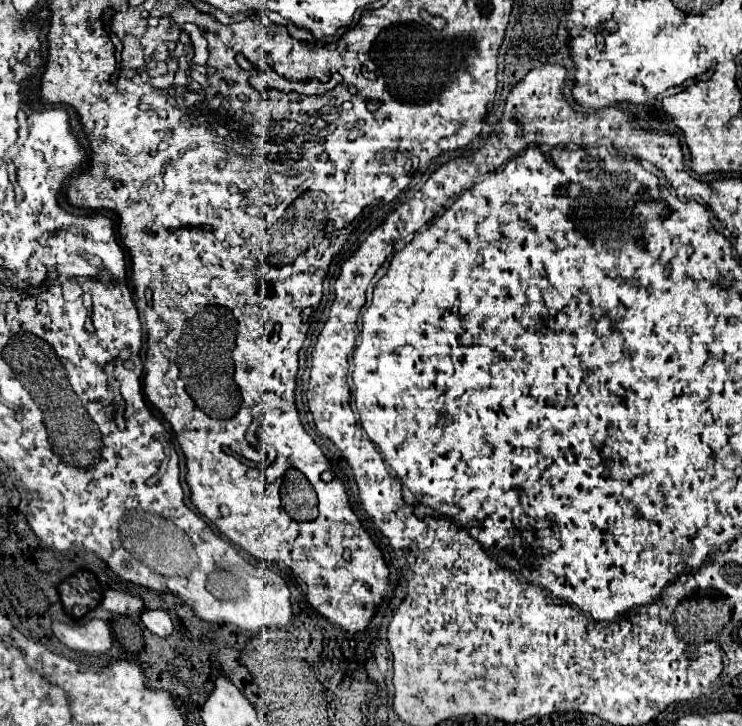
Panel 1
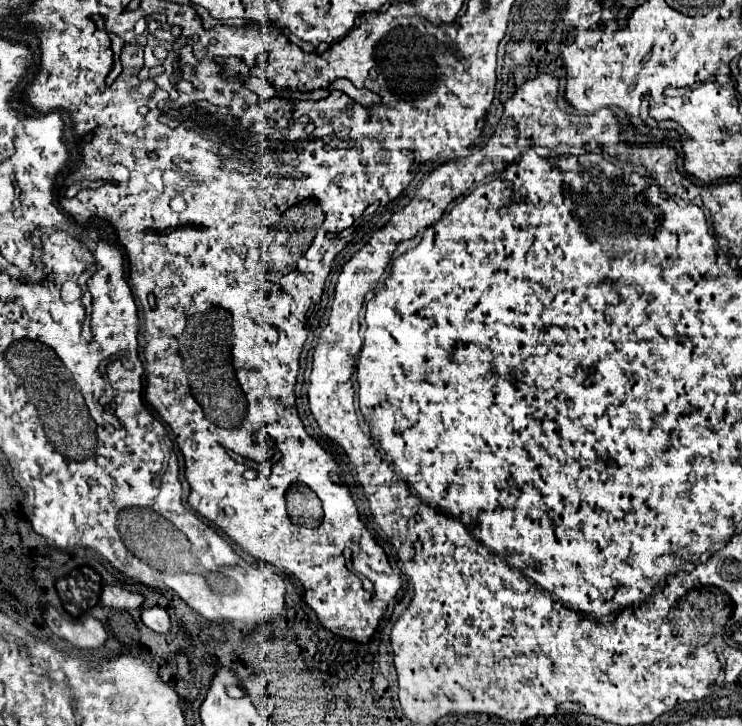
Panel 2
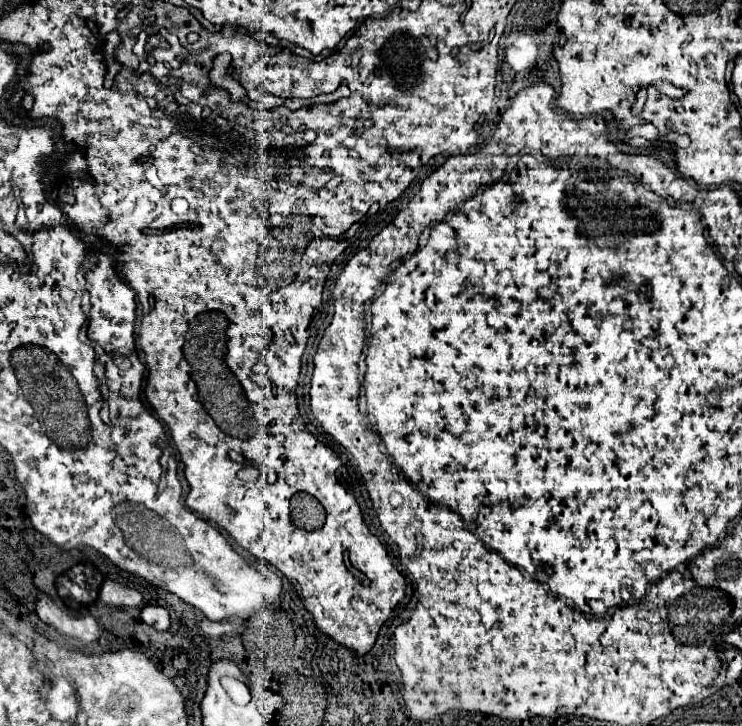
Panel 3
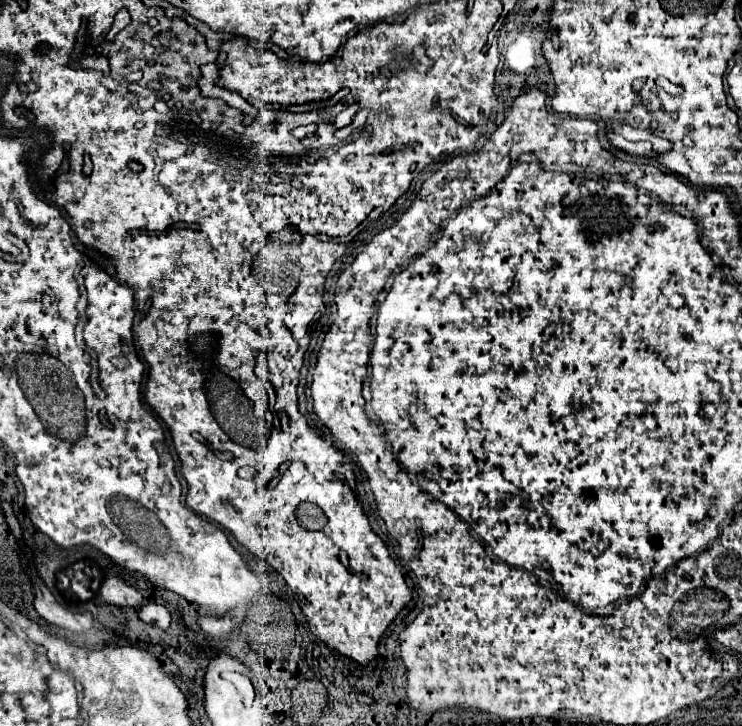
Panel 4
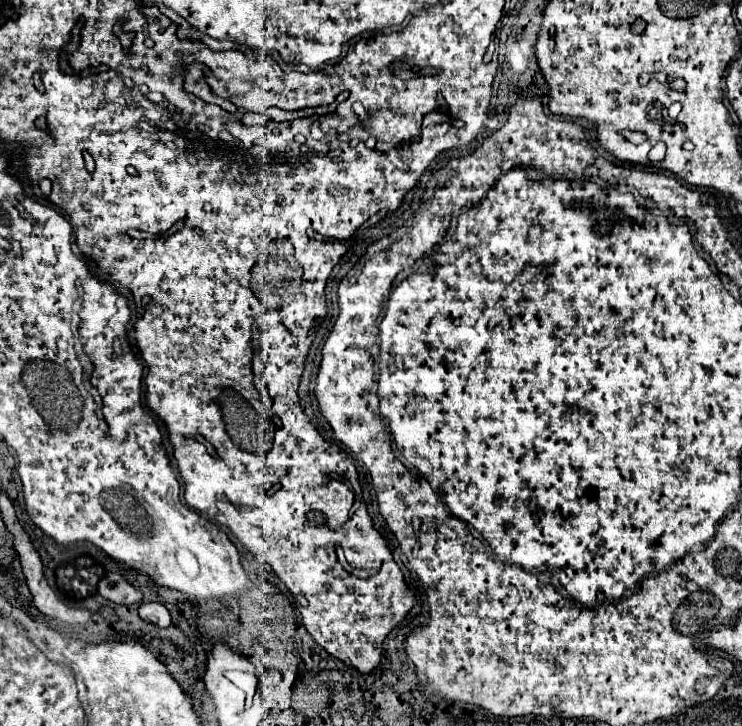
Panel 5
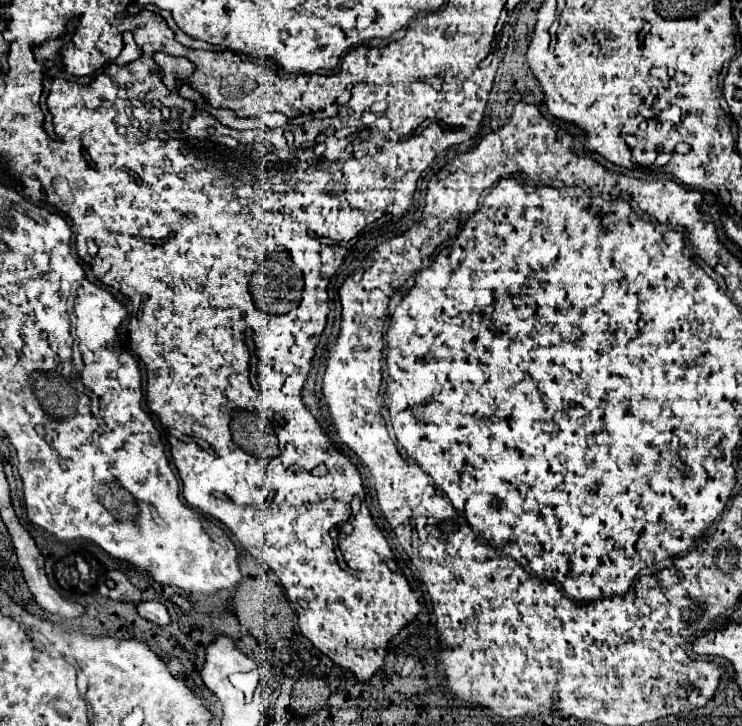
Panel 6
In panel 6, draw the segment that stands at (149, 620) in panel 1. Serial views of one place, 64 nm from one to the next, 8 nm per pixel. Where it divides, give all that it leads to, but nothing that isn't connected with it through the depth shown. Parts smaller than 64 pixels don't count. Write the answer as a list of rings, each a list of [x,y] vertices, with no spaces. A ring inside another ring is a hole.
[[[140,602],[138,604],[138,614],[154,624],[160,624],[160,626],[166,626],[170,624],[170,616],[168,616],[168,610],[160,604],[160,602]]]

